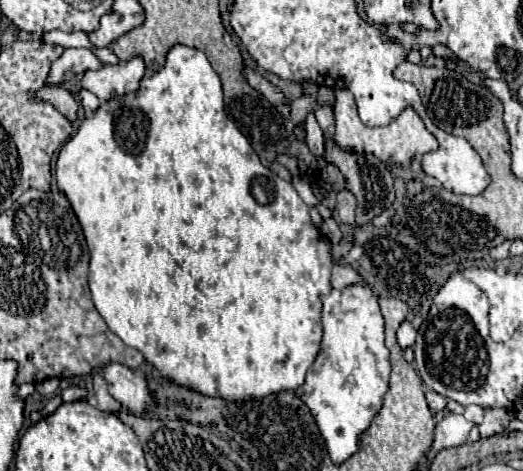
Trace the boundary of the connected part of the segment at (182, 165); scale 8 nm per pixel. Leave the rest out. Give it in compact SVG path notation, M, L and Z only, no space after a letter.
M175 45L167 53L165 67L153 77L145 77L141 81L139 93L119 97L119 101L101 103L101 107L91 117L81 121L75 137L63 145L55 167L55 179L59 189L67 195L87 241L91 257L89 289L97 311L105 319L107 327L119 335L125 345L141 351L145 361L153 365L165 379L205 397L221 397L225 401L261 399L271 393L295 391L305 383L305 373L313 365L321 345L323 329L319 295L331 291L331 265L334 262L346 264L357 261L362 257L364 249L360 245L354 245L347 256L334 261L329 253L331 243L323 241L319 229L311 225L307 205L301 201L295 187L273 175L271 169L263 167L249 141L229 121L223 107L223 89L219 75L213 71L203 51Z

